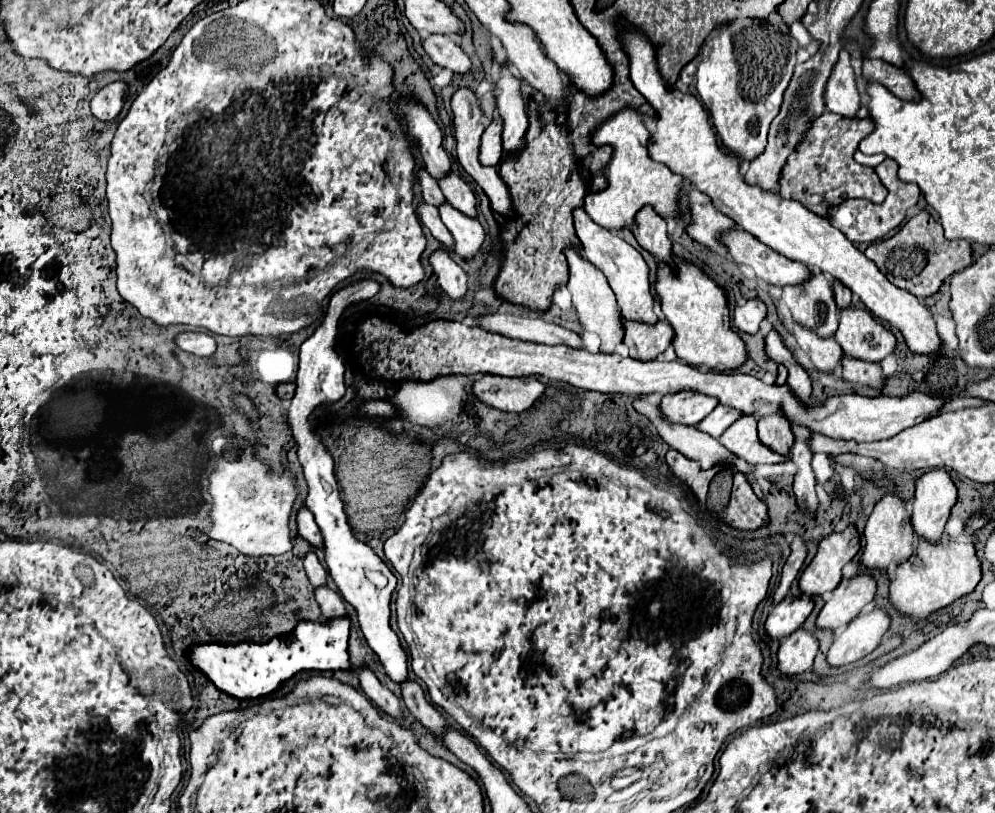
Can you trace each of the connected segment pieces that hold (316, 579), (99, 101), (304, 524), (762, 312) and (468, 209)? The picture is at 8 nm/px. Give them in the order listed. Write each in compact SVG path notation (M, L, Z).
M313 551L307 553L307 557L305 557L305 571L307 571L307 577L309 577L313 587L325 587L327 585L327 571L319 563L317 555L313 555Z
M115 81L105 85L91 101L91 113L101 119L101 121L111 121L119 115L123 101L127 93L127 83L125 81Z
M299 509L297 513L297 531L299 535L315 549L323 549L323 537L319 533L317 523L313 521L313 513L309 509Z
M751 299L741 307L735 307L735 327L743 333L757 333L761 321L767 315L767 307L761 299Z
M455 173L447 175L445 179L439 181L439 187L445 195L445 199L449 201L451 207L459 209L463 215L475 219L477 217L477 207L475 207L475 195L469 189L469 185Z

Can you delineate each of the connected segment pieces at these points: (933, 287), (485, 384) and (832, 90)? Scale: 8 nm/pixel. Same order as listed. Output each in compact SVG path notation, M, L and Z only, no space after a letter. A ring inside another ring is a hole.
M919 211L911 217L893 237L883 239L867 247L865 255L879 267L879 271L897 287L913 293L923 299L935 295L941 283L971 265L971 247L967 241L947 241L943 235L943 227L927 213Z
M485 375L473 385L473 393L483 403L511 413L521 413L529 409L543 395L543 391L545 385L539 383L537 379L523 381L517 377L511 379L511 377L495 377L495 375Z
M845 49L839 53L839 61L835 63L833 73L825 85L825 105L831 113L843 117L855 117L861 105L861 95L855 85L855 73Z

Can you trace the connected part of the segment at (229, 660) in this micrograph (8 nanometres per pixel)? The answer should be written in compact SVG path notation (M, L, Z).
M331 619L329 623L301 621L293 635L273 637L269 643L239 643L239 645L195 645L189 651L191 663L209 679L217 689L235 699L259 699L275 693L285 681L301 671L337 671L349 669L347 655L349 619Z

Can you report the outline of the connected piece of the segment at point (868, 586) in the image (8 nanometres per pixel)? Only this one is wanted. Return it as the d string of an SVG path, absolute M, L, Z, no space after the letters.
M869 573L855 575L851 579L841 579L839 587L831 593L829 601L821 609L817 617L819 629L841 629L851 619L859 615L859 611L873 601L877 591L877 581Z

